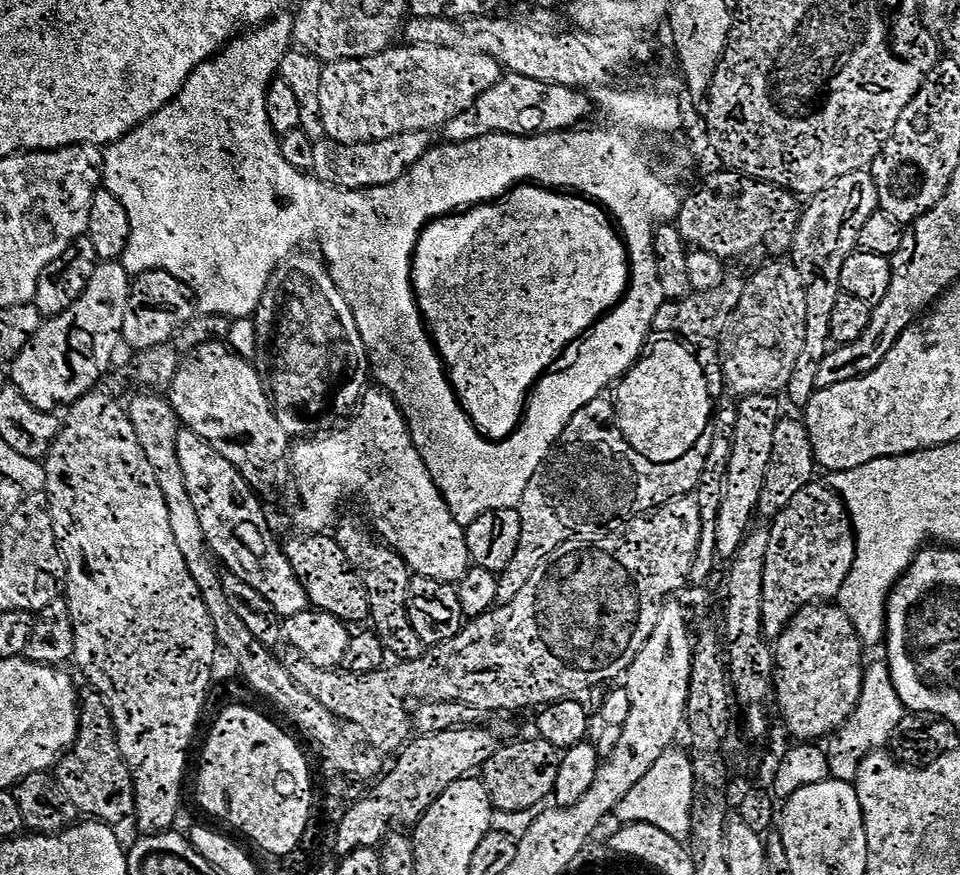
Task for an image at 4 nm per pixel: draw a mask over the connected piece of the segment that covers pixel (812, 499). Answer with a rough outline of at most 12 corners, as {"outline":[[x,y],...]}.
{"outline":[[819,482],[771,521],[769,637],[839,597],[856,557],[844,501]]}

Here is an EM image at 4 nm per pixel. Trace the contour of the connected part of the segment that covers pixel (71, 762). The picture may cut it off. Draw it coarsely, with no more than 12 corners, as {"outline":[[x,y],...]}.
{"outline":[[78,700],[80,728],[54,768],[77,813],[136,815],[132,769],[108,706]]}

